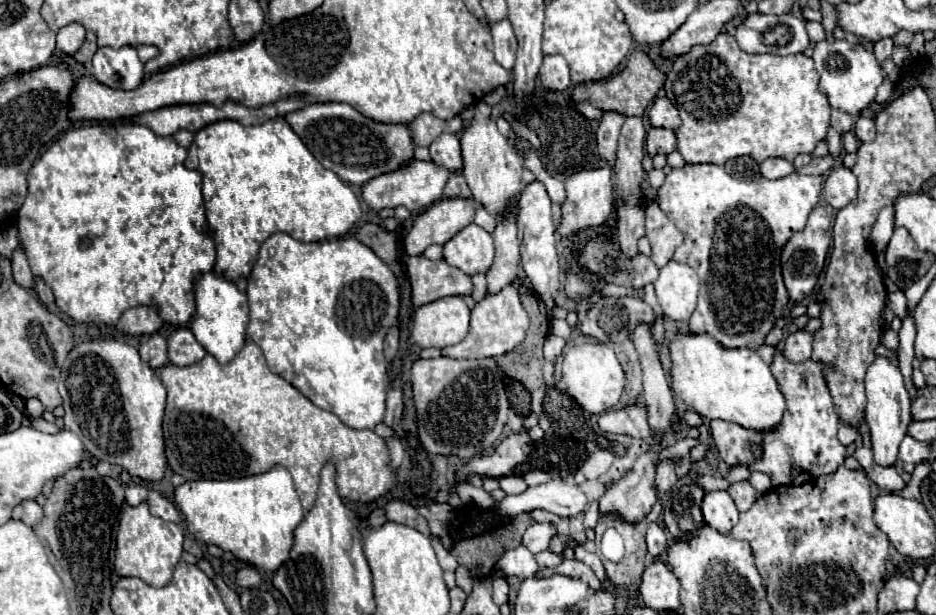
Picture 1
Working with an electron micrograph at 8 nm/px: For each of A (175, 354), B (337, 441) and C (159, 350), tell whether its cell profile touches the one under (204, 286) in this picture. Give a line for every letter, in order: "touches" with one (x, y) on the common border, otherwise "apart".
A: touches (197, 339)
B: touches (231, 359)
C: apart

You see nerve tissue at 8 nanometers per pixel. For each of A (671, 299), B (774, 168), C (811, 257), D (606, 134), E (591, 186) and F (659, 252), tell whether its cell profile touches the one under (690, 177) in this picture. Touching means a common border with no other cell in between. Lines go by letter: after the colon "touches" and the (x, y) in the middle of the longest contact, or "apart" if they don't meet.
A: touches (699, 282)
B: touches (778, 177)
C: touches (782, 252)
D: apart
E: apart
F: touches (672, 223)

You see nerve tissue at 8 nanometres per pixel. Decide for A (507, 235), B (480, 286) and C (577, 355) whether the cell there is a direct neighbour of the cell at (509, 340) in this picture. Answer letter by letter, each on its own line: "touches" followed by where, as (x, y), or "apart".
A: touches (501, 289)
B: touches (482, 298)
C: apart

